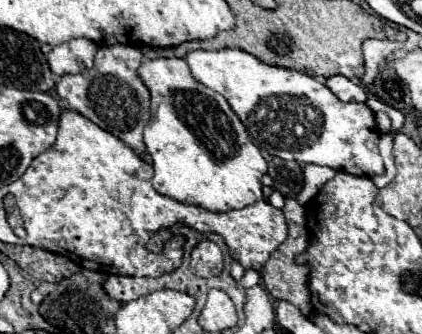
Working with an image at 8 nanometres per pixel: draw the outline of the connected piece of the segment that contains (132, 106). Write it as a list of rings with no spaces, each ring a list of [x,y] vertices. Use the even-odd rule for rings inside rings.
[[[110,45],[100,47],[92,69],[86,69],[78,75],[62,75],[56,83],[56,91],[70,109],[78,111],[104,131],[122,139],[134,151],[144,151],[142,131],[150,119],[150,93],[140,81],[136,69],[140,67],[142,51],[134,45]]]

